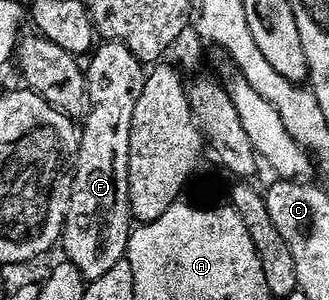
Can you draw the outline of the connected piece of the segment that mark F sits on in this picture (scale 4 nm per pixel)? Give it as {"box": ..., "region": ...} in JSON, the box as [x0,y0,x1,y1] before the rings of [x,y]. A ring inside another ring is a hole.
{"box":[59,40,146,281],"region":[[[106,40],[98,44],[94,51],[90,54],[89,63],[85,65],[85,84],[87,85],[89,110],[85,113],[81,128],[79,131],[78,148],[76,155],[76,169],[73,170],[72,179],[72,195],[71,201],[68,202],[68,211],[65,214],[64,229],[61,231],[61,238],[59,240],[60,246],[66,253],[64,255],[68,262],[71,262],[79,269],[82,276],[87,281],[95,280],[99,276],[107,273],[115,265],[116,261],[124,258],[128,252],[129,233],[133,228],[133,218],[130,213],[129,203],[129,155],[130,155],[130,131],[131,131],[131,118],[135,111],[135,101],[139,99],[139,94],[142,93],[143,85],[145,84],[146,72],[142,63],[128,50],[126,44],[122,41]]]}

